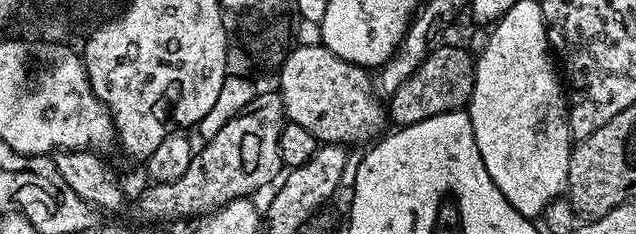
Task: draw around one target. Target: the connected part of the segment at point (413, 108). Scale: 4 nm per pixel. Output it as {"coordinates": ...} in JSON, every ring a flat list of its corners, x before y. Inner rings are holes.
{"coordinates":[[445,45,434,48,427,60,423,60,423,64,419,64,419,68,388,95,387,114,394,127,419,124,431,116,468,107,477,71,474,55,469,55,461,46]]}

